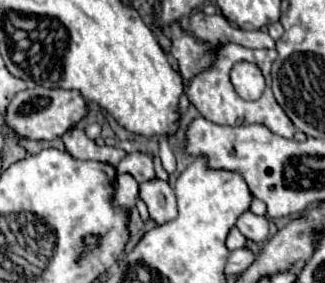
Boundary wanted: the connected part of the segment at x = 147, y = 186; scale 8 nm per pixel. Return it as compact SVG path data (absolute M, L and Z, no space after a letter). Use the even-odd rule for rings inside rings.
M161 179L143 183L139 195L141 195L141 199L145 201L145 205L147 205L147 209L149 209L151 219L153 219L157 225L163 225L163 223L167 223L167 221L173 221L173 219L177 217L175 193L173 193L173 189L169 187L169 183L165 183L165 181L161 181Z

